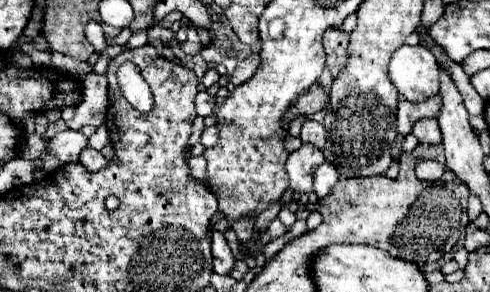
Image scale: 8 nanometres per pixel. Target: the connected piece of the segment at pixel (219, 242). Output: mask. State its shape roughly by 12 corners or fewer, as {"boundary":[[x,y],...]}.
{"boundary":[[212,231],[214,271],[228,275],[236,257],[220,231]]}

